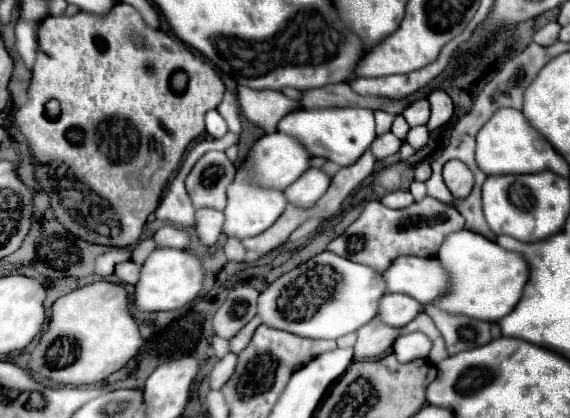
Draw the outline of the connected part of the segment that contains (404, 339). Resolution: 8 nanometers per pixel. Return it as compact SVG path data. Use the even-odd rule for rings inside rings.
M423 333L401 335L393 345L393 353L397 355L397 359L401 363L409 363L409 361L415 361L415 359L425 359L429 355L429 351L431 351L431 341Z

